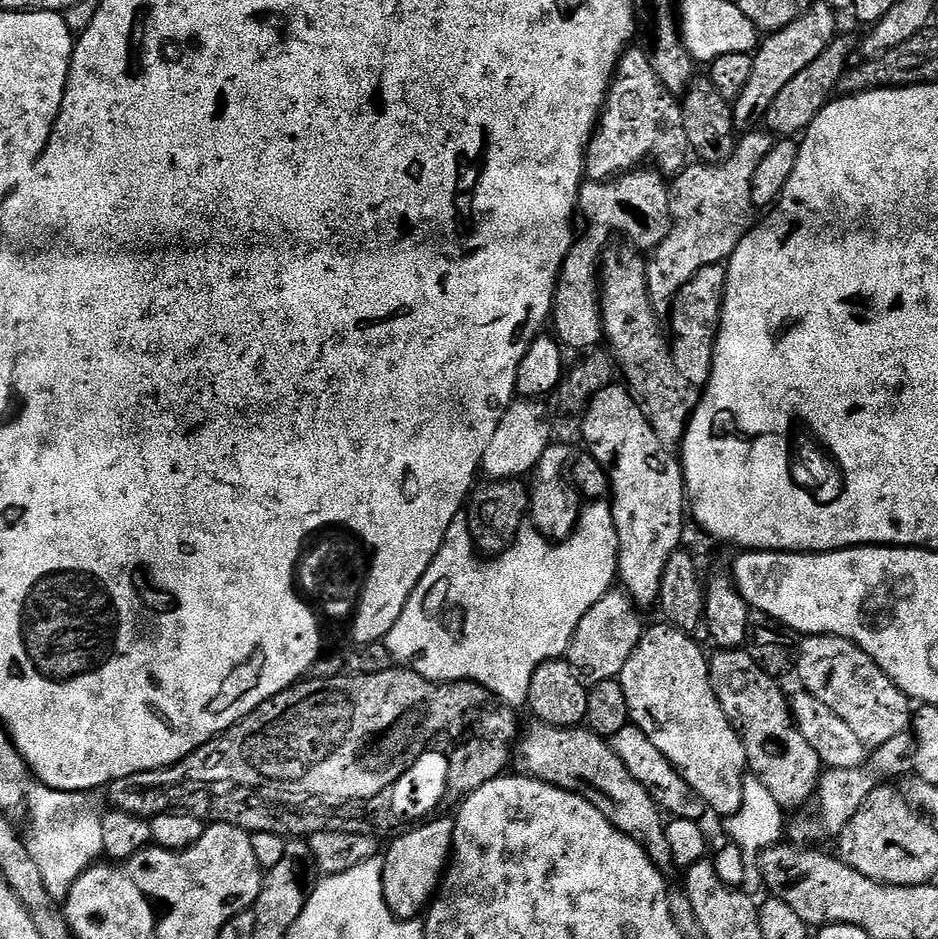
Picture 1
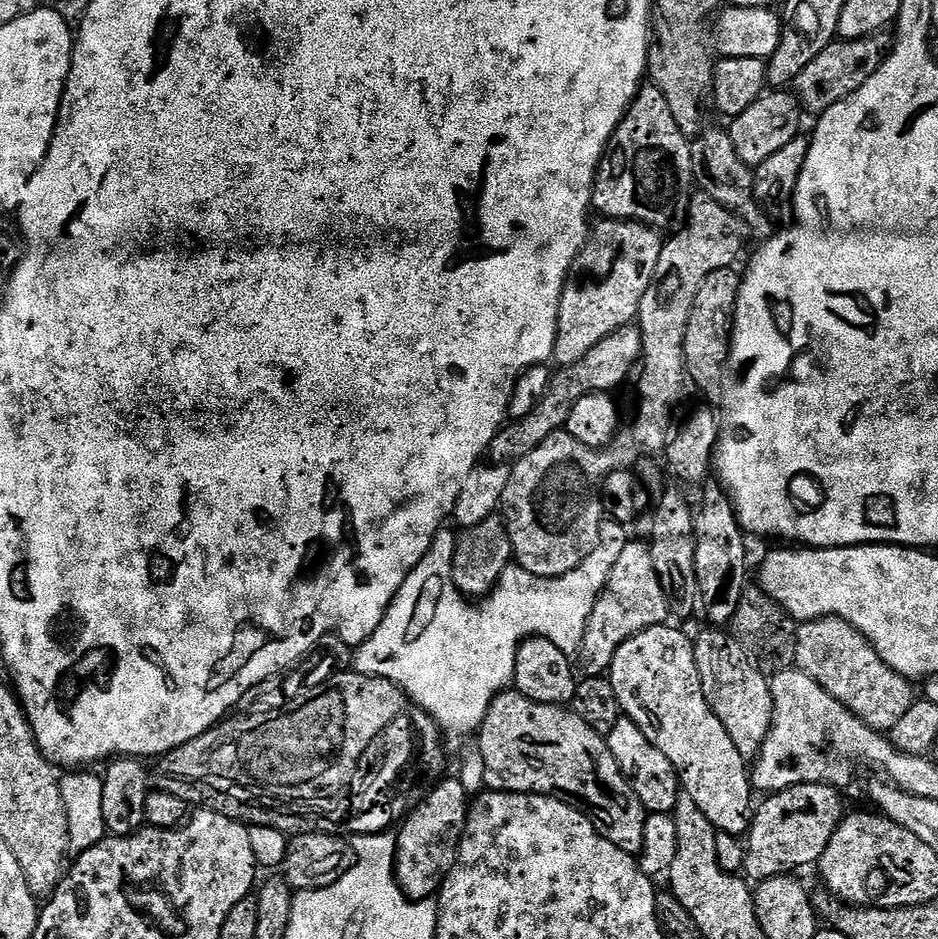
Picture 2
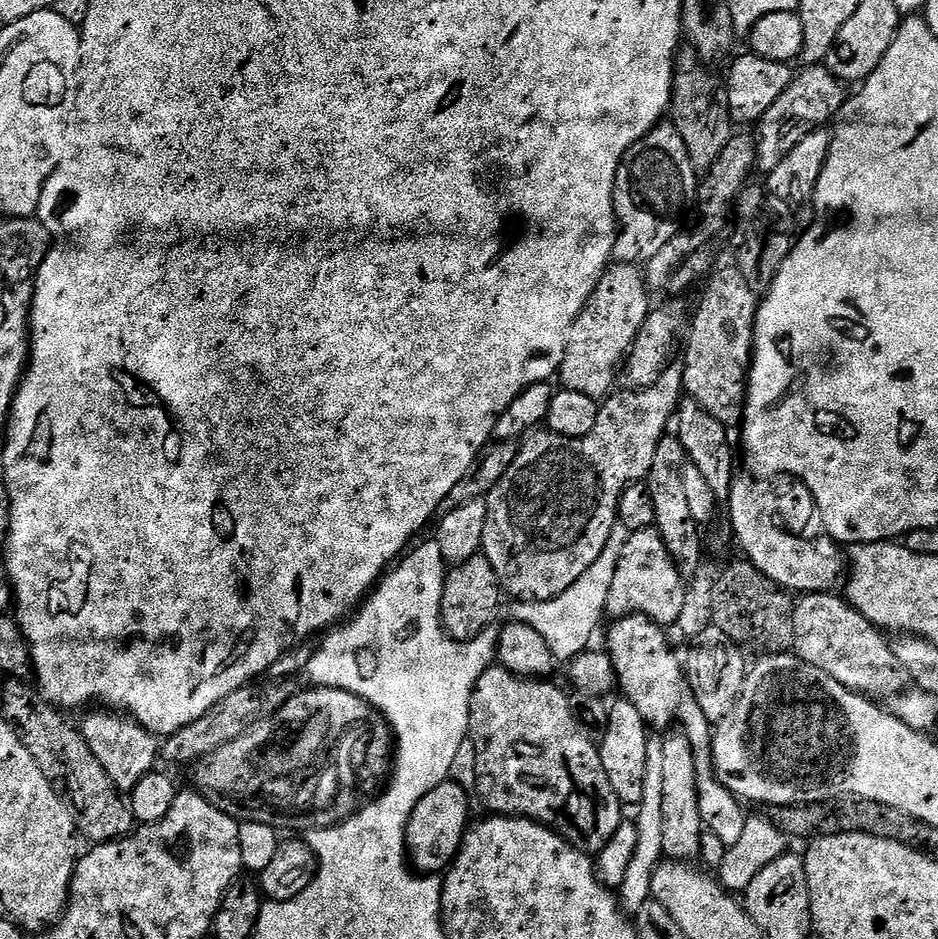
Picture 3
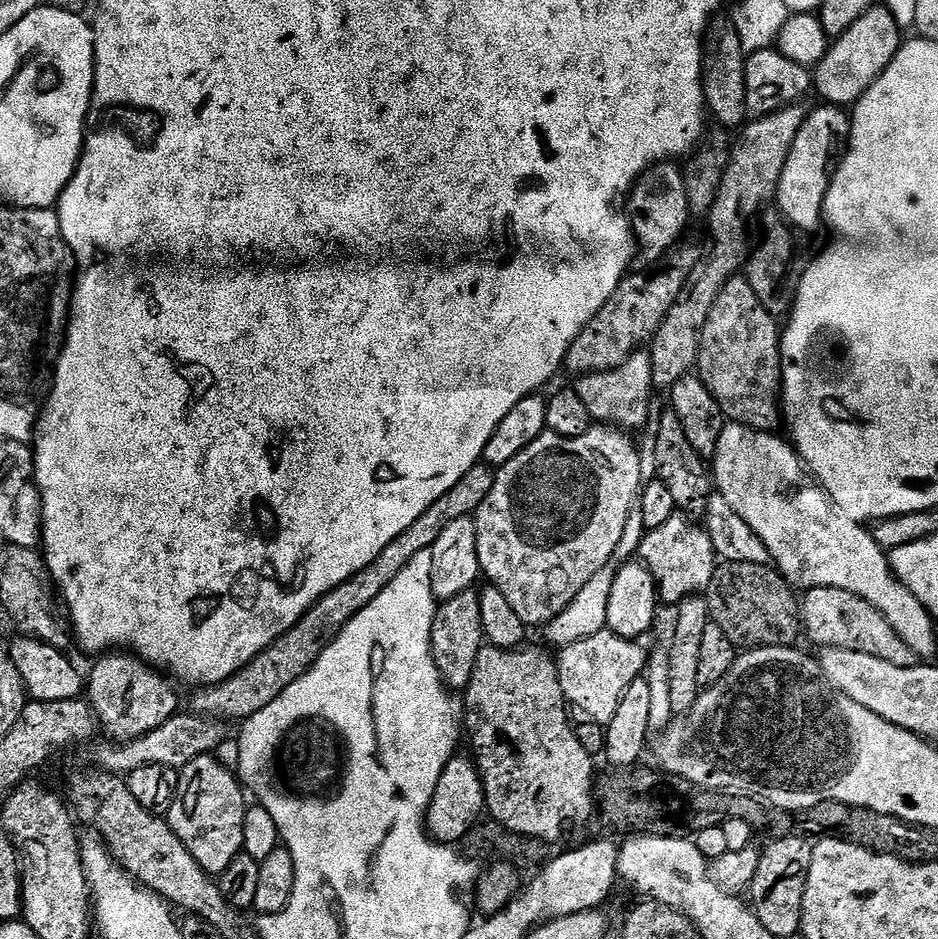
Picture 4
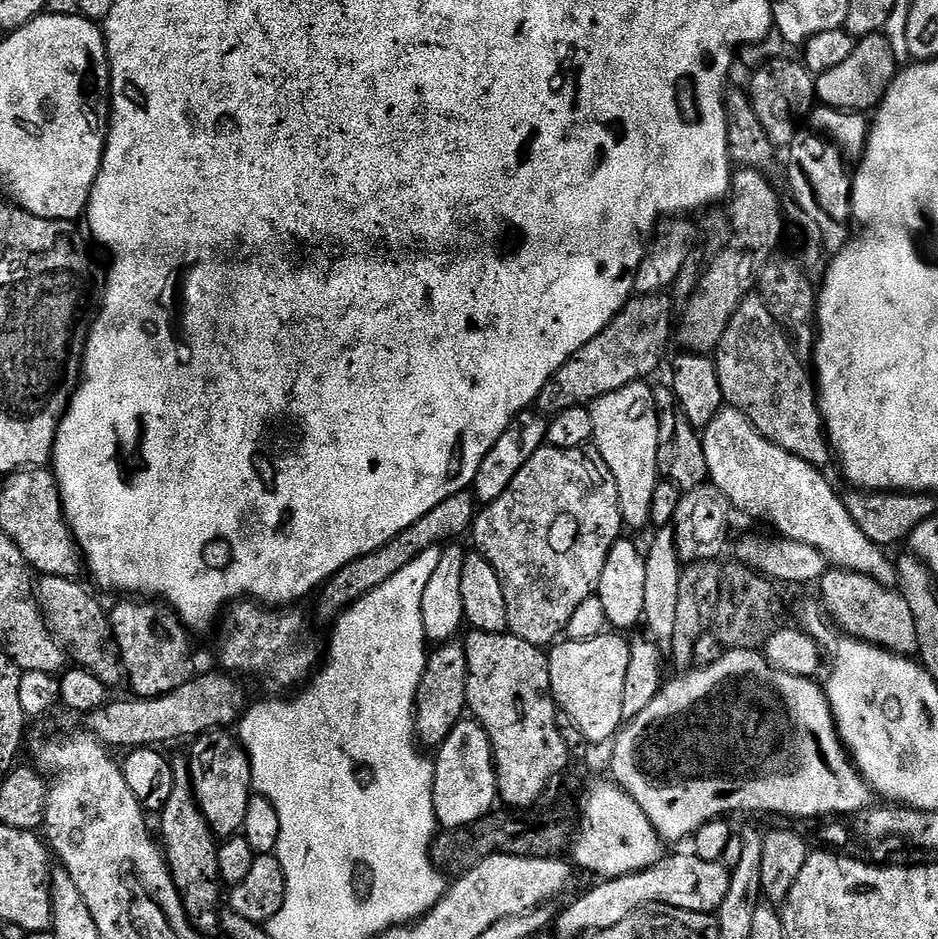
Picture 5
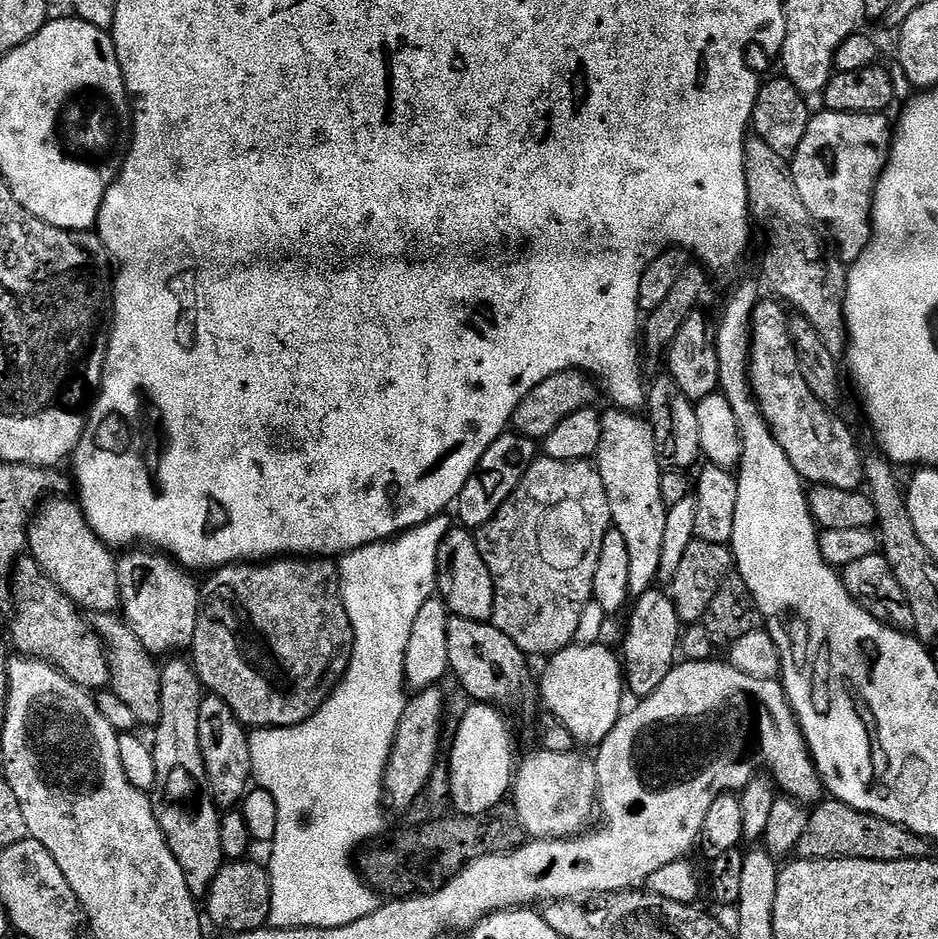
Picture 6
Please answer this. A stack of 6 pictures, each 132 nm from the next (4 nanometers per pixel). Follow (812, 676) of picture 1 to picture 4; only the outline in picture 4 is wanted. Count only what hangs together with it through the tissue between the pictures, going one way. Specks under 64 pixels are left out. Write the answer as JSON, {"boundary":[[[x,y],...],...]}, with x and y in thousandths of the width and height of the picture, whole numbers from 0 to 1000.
{"boundary":[[[860,627],[855,635],[853,658],[856,676],[862,677],[871,686],[871,691],[897,690],[922,694],[949,705],[949,709],[963,711],[971,711],[978,706],[979,700],[962,684],[962,679],[957,679],[957,675],[953,675],[953,671],[949,671],[945,658],[940,658],[940,654],[936,654],[928,641],[915,637],[915,633],[906,633],[906,628]]]}

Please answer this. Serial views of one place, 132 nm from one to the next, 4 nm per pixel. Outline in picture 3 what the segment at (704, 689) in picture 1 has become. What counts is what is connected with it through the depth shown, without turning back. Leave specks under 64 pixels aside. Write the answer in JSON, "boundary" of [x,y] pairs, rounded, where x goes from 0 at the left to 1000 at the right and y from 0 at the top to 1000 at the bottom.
{"boundary":[[[664,656],[651,667],[654,669],[648,673],[646,695],[652,703],[656,727],[660,735],[662,733],[665,736],[662,737],[664,744],[680,752],[680,760],[684,760],[688,771],[696,776],[712,775],[720,767],[725,767],[729,774],[726,775],[728,783],[732,784],[740,799],[742,836],[746,842],[744,863],[748,867],[752,883],[770,892],[774,901],[787,897],[795,872],[794,857],[763,827],[763,819],[759,817],[761,775],[740,743],[733,728],[730,704],[716,691],[708,674],[711,672],[692,656]]]}

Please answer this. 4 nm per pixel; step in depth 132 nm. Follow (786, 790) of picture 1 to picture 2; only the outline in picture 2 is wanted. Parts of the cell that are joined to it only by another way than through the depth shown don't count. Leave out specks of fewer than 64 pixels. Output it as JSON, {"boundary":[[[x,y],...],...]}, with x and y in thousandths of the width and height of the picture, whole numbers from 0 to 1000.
{"boundary":[[[772,671],[755,672],[759,673],[751,673],[746,678],[743,676],[740,682],[751,742],[770,773],[774,773],[778,786],[783,786],[783,794],[787,794],[794,810],[805,810],[823,776],[825,748],[820,721],[807,711],[784,677]]]}

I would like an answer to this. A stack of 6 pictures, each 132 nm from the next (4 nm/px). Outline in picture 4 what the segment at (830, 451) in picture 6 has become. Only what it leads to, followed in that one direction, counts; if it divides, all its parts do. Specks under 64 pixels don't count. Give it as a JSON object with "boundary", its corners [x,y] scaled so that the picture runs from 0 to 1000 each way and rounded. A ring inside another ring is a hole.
{"boundary":[[[792,293],[777,296],[757,326],[757,339],[746,354],[746,376],[742,392],[746,406],[757,415],[779,450],[809,460],[828,459],[834,452],[832,408],[833,346],[808,322],[808,313]],[[828,345],[828,346],[827,346]]]}

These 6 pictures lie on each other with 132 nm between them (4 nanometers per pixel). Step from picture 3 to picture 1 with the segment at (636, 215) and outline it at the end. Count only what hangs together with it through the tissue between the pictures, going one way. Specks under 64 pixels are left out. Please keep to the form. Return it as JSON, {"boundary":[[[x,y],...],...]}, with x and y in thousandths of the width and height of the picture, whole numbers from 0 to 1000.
{"boundary":[[[674,49],[661,61],[660,68],[648,94],[648,102],[640,127],[631,142],[627,161],[623,163],[623,185],[627,192],[651,192],[667,183],[677,183],[695,166],[700,180],[709,188],[716,190],[729,182],[736,170],[736,159],[729,133],[729,117],[726,108],[717,99],[701,87],[701,79],[697,79],[697,70],[693,70],[693,62],[686,50]]]}

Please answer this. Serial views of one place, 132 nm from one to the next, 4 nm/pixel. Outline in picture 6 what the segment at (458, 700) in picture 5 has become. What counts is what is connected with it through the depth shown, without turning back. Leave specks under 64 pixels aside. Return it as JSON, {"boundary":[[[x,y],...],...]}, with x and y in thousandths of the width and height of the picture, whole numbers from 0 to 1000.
{"boundary":[[[472,732],[450,733],[431,751],[429,769],[420,786],[414,819],[409,825],[409,847],[413,855],[422,865],[431,865],[443,856],[451,843],[457,842],[461,827],[466,825],[465,808],[469,805],[469,783],[473,780]]]}

